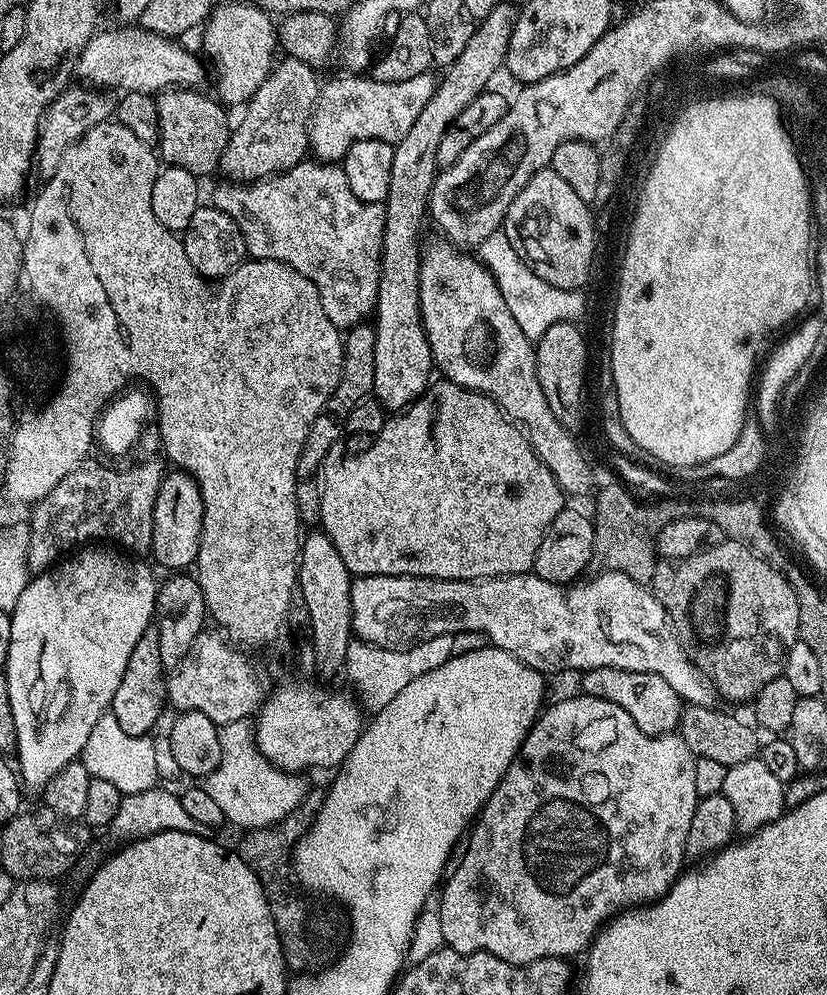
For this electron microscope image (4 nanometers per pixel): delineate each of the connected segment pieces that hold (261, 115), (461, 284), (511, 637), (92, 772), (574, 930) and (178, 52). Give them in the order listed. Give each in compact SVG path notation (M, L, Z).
M284 58L268 73L260 83L252 99L243 105L244 117L235 121L228 137L228 145L220 159L219 171L225 172L227 179L232 182L251 182L264 180L267 176L275 176L287 168L293 168L309 155L308 126L312 118L312 111L316 109L316 100L320 97L321 81L316 81L317 69L310 67L306 62Z
M447 242L439 243L432 244L429 248L427 245L420 258L420 320L424 323L424 333L432 351L432 362L440 372L439 375L466 390L489 396L509 421L522 429L528 437L529 446L550 470L561 492L569 497L584 496L588 491L591 493L592 472L572 437L575 435L563 428L558 418L554 418L546 402L546 394L542 394L542 386L538 386L533 341L528 340L522 330L518 330L518 322L514 322L510 310L506 310L506 302L494 278L479 259L472 254L458 254L457 249Z
M531 571L519 572L513 576L489 576L478 580L435 580L425 576L358 576L352 582L352 631L366 644L373 644L379 648L399 649L410 648L412 645L434 639L435 636L455 637L458 632L481 632L491 647L501 648L503 652L508 652L514 658L518 658L518 662L530 666L535 672L541 674L556 672L559 668L580 668L579 670L621 668L642 674L658 674L658 678L665 680L685 705L693 704L699 708L716 708L718 693L712 687L712 681L705 678L703 672L693 664L692 659L685 652L684 645L680 643L680 637L674 631L666 610L656 600L656 595L652 592L651 587L639 584L637 580L621 572L601 572L592 577L594 577L593 580L581 579L579 582L565 586L546 582L541 576L537 576Z
M105 710L98 722L94 722L94 730L90 730L90 738L86 738L82 763L89 776L102 778L105 782L118 786L118 790L125 796L140 794L158 784L152 757L152 740L148 736L126 734L126 730L118 726L118 718L114 718L111 710Z
M577 694L569 700L550 704L541 711L522 742L520 753L512 759L512 765L506 770L502 782L485 802L484 811L480 813L467 837L468 849L465 850L460 865L456 869L453 867L450 875L443 881L438 911L444 942L447 947L462 954L489 952L511 964L529 964L547 956L572 958L575 952L583 953L587 949L596 939L596 933L613 916L633 906L647 906L654 900L661 900L672 889L672 883L685 871L686 838L690 834L694 806L700 799L698 790L694 790L697 756L690 750L690 746L686 746L679 734L647 736L645 732L638 730L634 718L630 718L630 714L622 710L622 706L609 700Z
M120 26L117 32L97 31L90 39L84 43L78 55L75 57L76 72L96 90L113 90L121 84L124 92L146 92L149 94L159 93L161 90L175 88L192 88L200 79L206 76L206 68L202 63L201 57L195 56L192 52L187 52L175 39L167 36L159 36L153 32L145 32L139 26Z

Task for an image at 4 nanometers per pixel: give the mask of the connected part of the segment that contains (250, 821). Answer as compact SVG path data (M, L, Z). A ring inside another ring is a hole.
M248 720L230 722L220 728L221 758L213 772L208 773L202 787L221 807L225 821L242 830L267 828L292 813L308 793L303 777L282 772L256 748L254 728Z

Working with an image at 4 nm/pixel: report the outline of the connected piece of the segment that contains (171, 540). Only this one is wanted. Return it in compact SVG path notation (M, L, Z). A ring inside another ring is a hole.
M172 470L160 481L152 511L152 546L153 556L164 568L191 569L196 562L196 552L200 548L200 531L204 507L195 480L187 472Z

